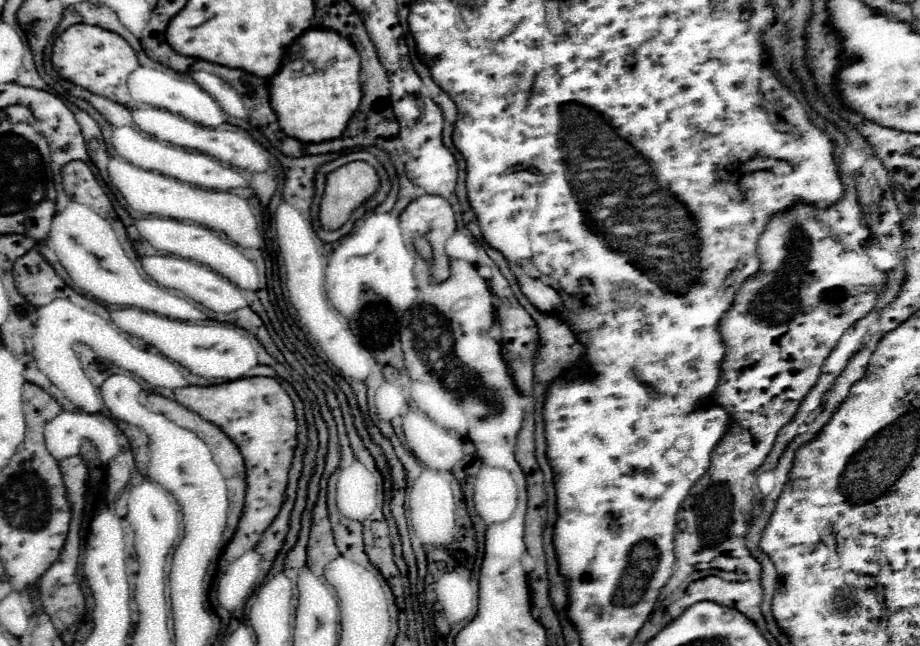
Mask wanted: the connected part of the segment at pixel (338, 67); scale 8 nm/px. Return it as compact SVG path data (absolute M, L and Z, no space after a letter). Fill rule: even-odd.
M310 28L292 44L298 44L296 58L292 60L292 46L290 46L284 56L282 68L270 78L270 104L278 116L278 124L284 130L284 134L300 142L334 140L344 132L350 116L356 112L362 98L360 54L350 44L348 38L332 30ZM310 46L318 50L308 52ZM310 58L324 62L326 68L322 64L318 66L310 64L308 62Z

